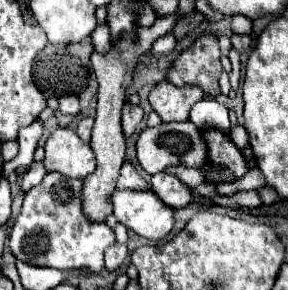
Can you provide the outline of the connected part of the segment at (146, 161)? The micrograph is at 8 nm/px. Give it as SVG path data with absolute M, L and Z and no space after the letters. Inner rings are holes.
M190 120L186 122L162 122L160 126L146 126L140 130L138 140L136 140L136 156L140 166L148 174L162 172L170 166L188 166L188 168L202 168L208 164L206 160L206 148L202 140L202 132L198 126L194 126Z

